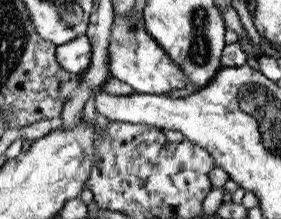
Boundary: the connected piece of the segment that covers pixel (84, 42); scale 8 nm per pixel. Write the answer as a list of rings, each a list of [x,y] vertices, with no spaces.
[[[88,36],[77,37],[56,47],[58,64],[69,73],[82,74],[87,71],[92,59],[92,43]]]

